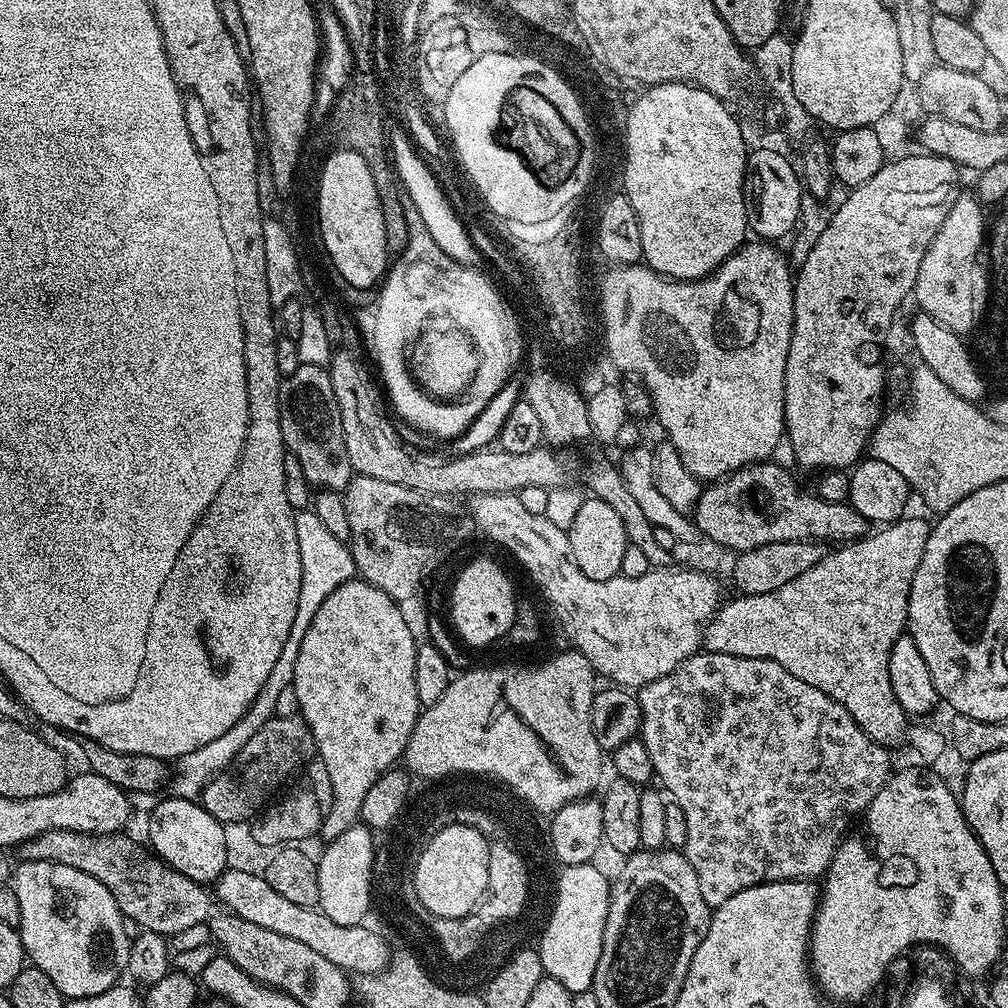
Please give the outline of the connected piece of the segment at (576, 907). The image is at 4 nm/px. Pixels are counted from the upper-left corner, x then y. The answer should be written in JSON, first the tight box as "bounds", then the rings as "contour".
{"bounds":[538,863,610,994],"contour":[[[592,863],[569,864],[569,867],[572,872],[564,875],[564,881],[558,882],[556,920],[551,920],[550,926],[539,937],[538,951],[545,973],[575,994],[591,989],[594,970],[598,970],[606,930],[610,880],[600,874]]]}

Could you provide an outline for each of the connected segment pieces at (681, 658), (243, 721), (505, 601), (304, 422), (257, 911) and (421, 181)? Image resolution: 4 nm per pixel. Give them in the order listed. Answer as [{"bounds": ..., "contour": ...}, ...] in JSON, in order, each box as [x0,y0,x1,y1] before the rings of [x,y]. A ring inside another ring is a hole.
[{"bounds":[470,492,722,690],"contour":[[[503,492],[502,494],[482,494],[481,496],[471,497],[470,504],[472,504],[470,505],[470,511],[473,525],[475,525],[479,531],[481,528],[494,543],[501,544],[501,546],[504,547],[530,575],[532,575],[532,580],[540,587],[541,594],[544,595],[558,611],[560,611],[560,616],[564,619],[565,626],[569,628],[568,636],[576,643],[573,644],[575,651],[582,653],[582,655],[587,658],[589,664],[592,665],[593,669],[595,669],[601,677],[604,675],[605,678],[608,679],[605,681],[629,690],[639,690],[643,688],[644,685],[654,682],[666,674],[670,674],[682,662],[686,662],[691,656],[694,656],[697,652],[701,651],[704,628],[716,613],[716,609],[719,608],[722,603],[722,597],[720,597],[720,584],[710,573],[699,572],[696,568],[676,568],[677,566],[669,566],[667,568],[652,568],[646,574],[642,574],[642,578],[638,578],[637,580],[634,578],[626,578],[622,575],[615,576],[609,580],[586,578],[586,574],[582,574],[582,570],[578,570],[578,566],[574,562],[567,531],[558,526],[554,526],[554,522],[550,522],[545,516],[529,514],[522,506],[519,495],[510,492]]]},{"bounds":[170,509,356,799],"contour":[[[301,509],[294,514],[295,534],[298,535],[298,548],[302,561],[302,585],[298,596],[298,611],[291,623],[290,634],[287,635],[286,643],[282,646],[282,651],[277,662],[270,670],[270,675],[266,682],[262,684],[261,690],[255,696],[254,702],[248,708],[246,714],[242,716],[226,733],[219,735],[206,746],[199,747],[198,750],[187,752],[179,757],[175,774],[170,782],[170,788],[174,796],[184,799],[197,799],[202,794],[205,785],[216,776],[217,772],[223,772],[232,764],[232,760],[250,742],[254,735],[262,730],[266,722],[272,720],[279,711],[278,704],[285,692],[291,689],[294,678],[294,667],[298,660],[299,647],[306,630],[309,629],[310,622],[313,621],[314,614],[321,608],[322,603],[337,589],[338,586],[351,580],[356,574],[356,563],[353,561],[351,549],[345,541],[333,536],[327,527],[320,521],[313,509]]]},{"bounds":[452,560,516,648],"contour":[[[472,560],[456,576],[452,584],[452,624],[456,632],[472,648],[484,648],[495,640],[503,641],[516,617],[516,588],[512,580],[492,560]]]},{"bounds":[280,364,354,493],"contour":[[[300,364],[294,374],[283,377],[280,389],[280,429],[285,449],[302,466],[302,474],[306,474],[309,485],[316,490],[343,493],[354,475],[350,466],[350,454],[346,454],[344,431],[340,421],[340,411],[336,409],[334,386],[328,377],[327,368],[319,368],[313,364]]]},{"bounds":[214,867,394,977],"contour":[[[229,867],[214,882],[214,896],[227,911],[235,916],[246,918],[246,922],[254,922],[254,926],[263,926],[265,930],[274,930],[274,934],[283,934],[285,938],[295,938],[296,941],[310,946],[322,958],[334,962],[345,974],[358,972],[359,977],[375,976],[388,967],[394,952],[388,949],[388,944],[375,932],[364,924],[354,926],[338,926],[338,922],[326,918],[319,907],[297,906],[289,902],[283,894],[278,894],[270,882],[262,874],[256,876],[244,868]]]},{"bounds":[390,133,478,262],"contour":[[[394,133],[390,143],[390,160],[394,165],[395,174],[398,177],[399,187],[403,195],[410,201],[414,202],[414,207],[418,209],[426,228],[430,235],[436,236],[436,240],[458,260],[462,262],[478,262],[478,254],[472,250],[468,238],[456,224],[452,212],[448,210],[451,202],[448,201],[447,194],[444,193],[438,178],[428,168],[427,162],[423,159],[413,146],[411,139],[406,133]]]}]

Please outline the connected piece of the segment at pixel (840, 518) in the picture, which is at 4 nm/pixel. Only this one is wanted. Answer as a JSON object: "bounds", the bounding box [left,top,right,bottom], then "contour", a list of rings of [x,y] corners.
{"bounds":[694,463,869,554],"contour":[[[772,463],[749,464],[709,483],[694,509],[697,533],[724,548],[733,548],[736,554],[791,540],[833,540],[833,545],[843,546],[869,535],[869,520],[862,518],[851,504],[826,502],[811,491],[803,492],[782,465]]]}

